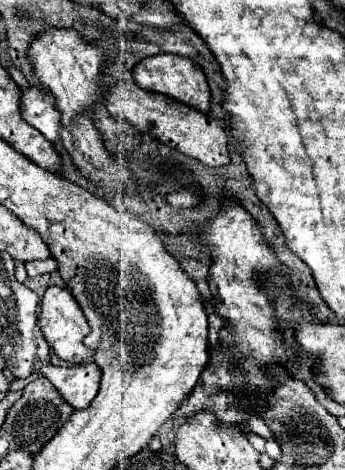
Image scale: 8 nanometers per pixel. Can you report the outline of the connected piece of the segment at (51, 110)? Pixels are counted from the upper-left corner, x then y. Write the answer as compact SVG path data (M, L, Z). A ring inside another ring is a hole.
M30 86L22 94L22 116L38 128L48 140L60 140L60 112L54 108L54 96L38 86Z

